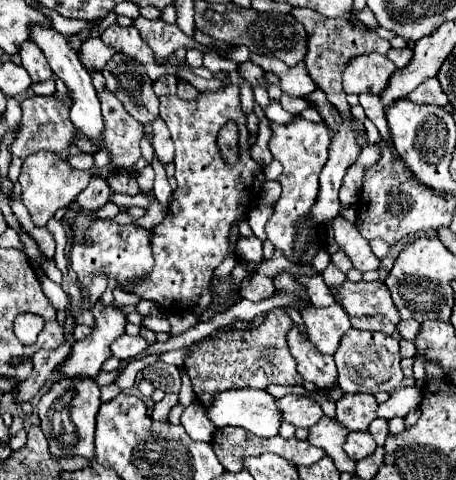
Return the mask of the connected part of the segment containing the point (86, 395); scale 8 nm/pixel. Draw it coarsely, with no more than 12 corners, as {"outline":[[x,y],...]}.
{"outline":[[61,379],[39,401],[55,459],[95,451],[99,387]]}

